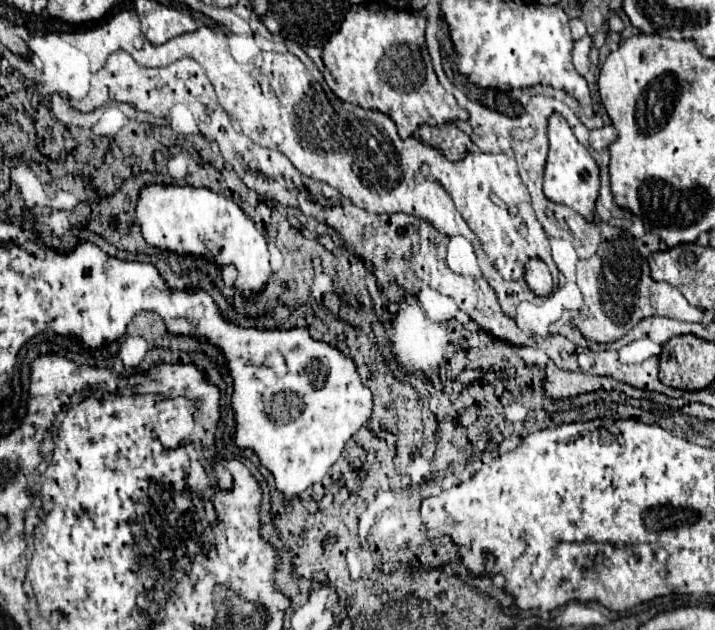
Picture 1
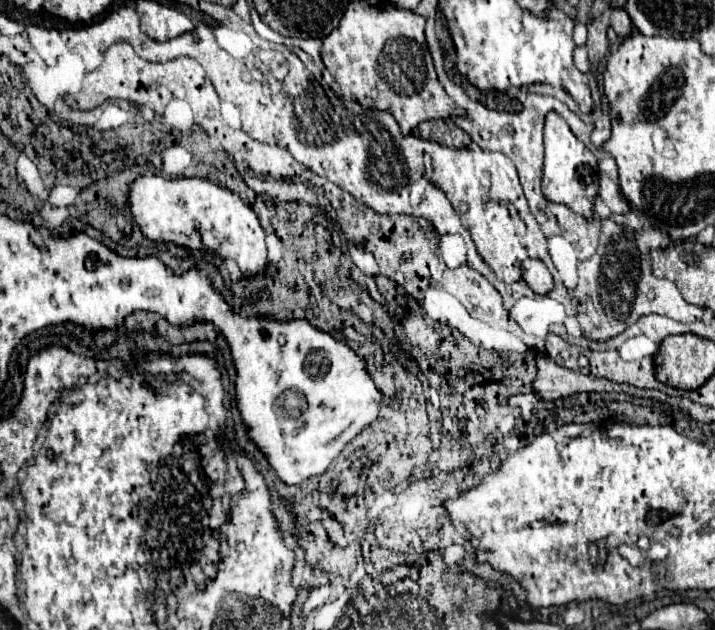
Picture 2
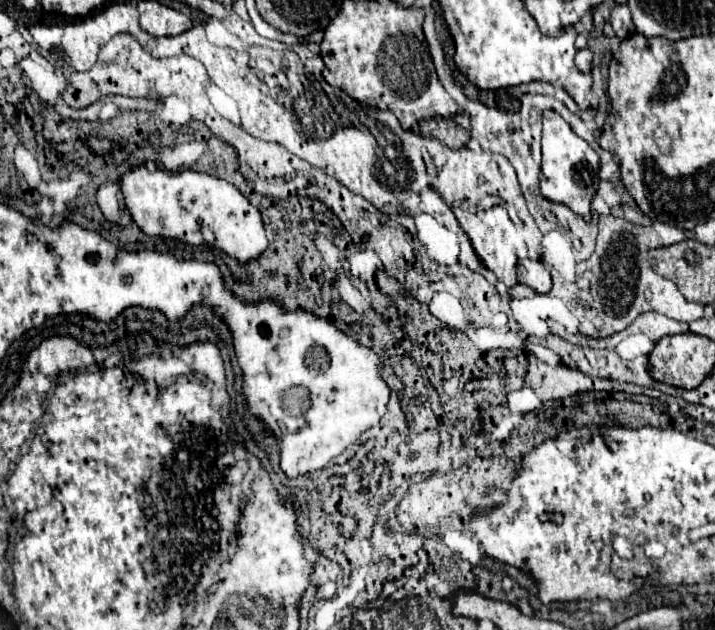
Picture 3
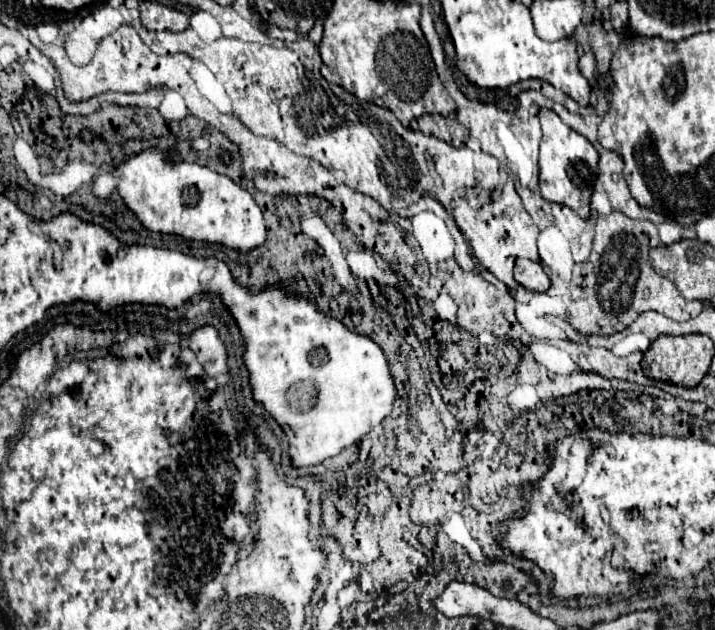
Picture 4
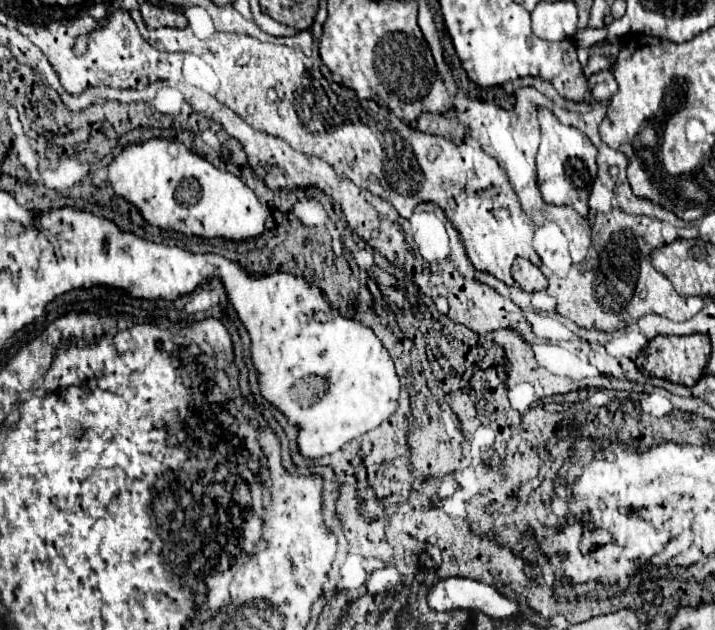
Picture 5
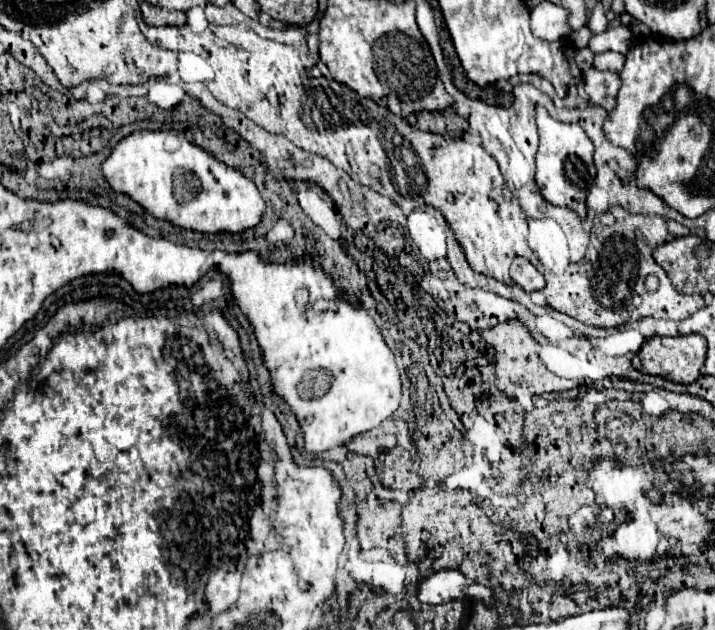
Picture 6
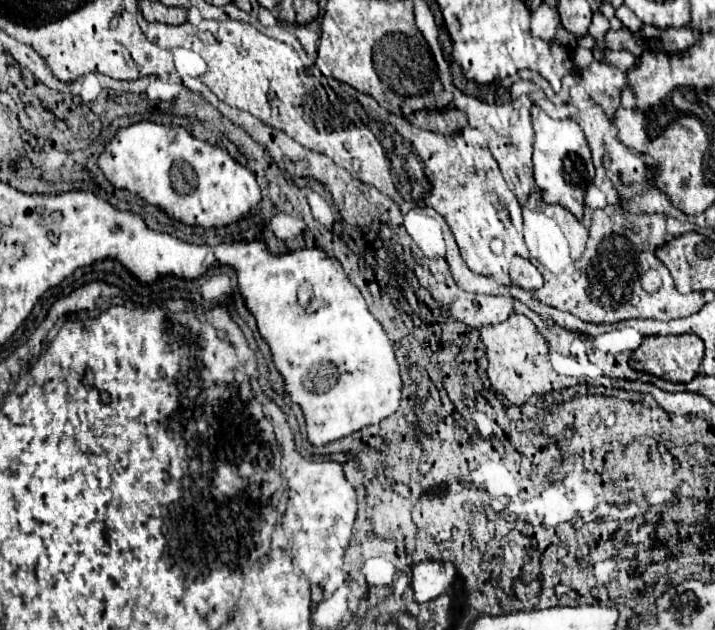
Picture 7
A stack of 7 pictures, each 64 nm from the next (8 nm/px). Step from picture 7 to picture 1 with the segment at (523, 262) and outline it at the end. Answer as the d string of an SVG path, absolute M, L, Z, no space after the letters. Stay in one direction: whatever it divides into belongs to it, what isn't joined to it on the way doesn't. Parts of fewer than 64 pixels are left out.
M540 258L528 260L524 280L528 282L530 290L532 290L536 296L550 296L550 292L552 292L552 288L554 288L550 270L548 270L548 266L546 266Z

